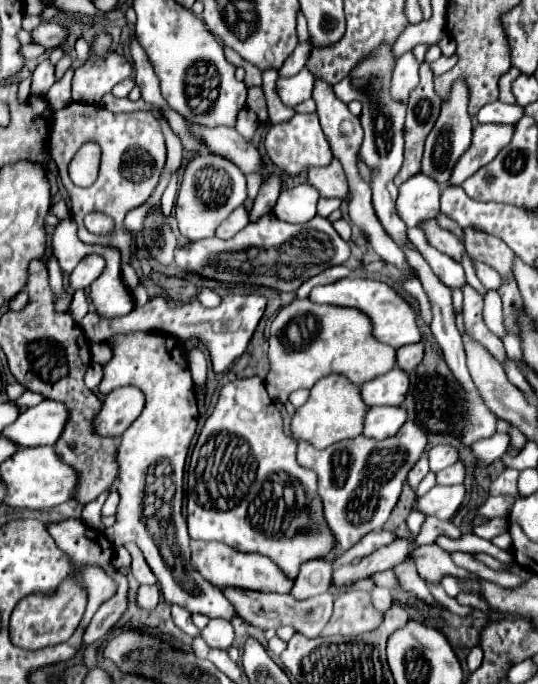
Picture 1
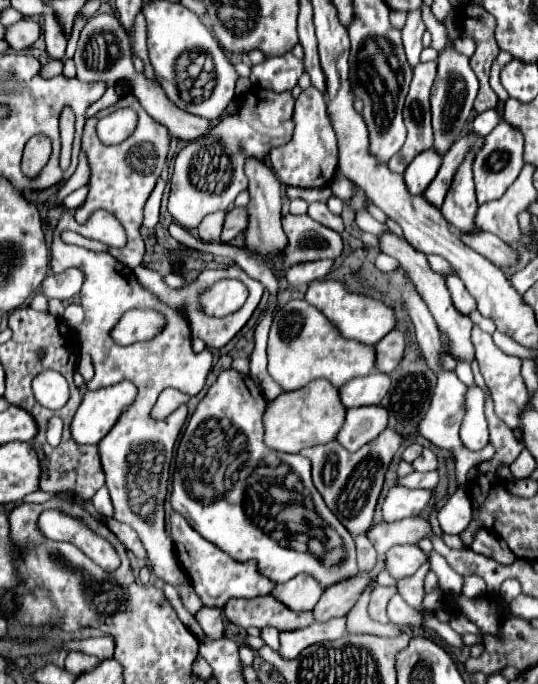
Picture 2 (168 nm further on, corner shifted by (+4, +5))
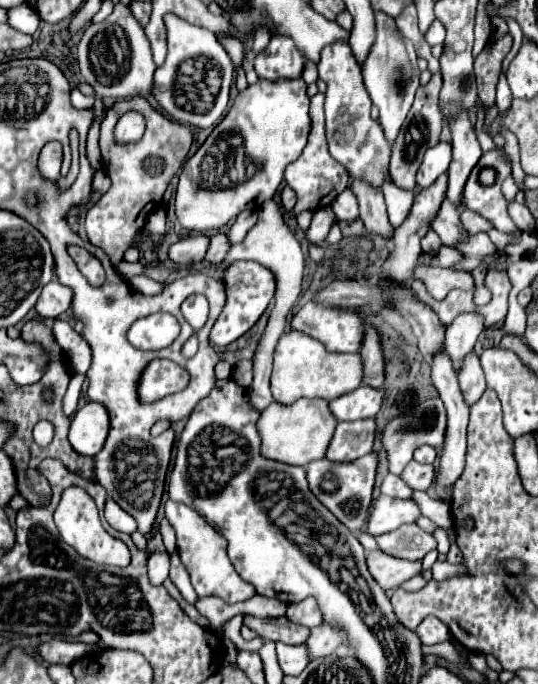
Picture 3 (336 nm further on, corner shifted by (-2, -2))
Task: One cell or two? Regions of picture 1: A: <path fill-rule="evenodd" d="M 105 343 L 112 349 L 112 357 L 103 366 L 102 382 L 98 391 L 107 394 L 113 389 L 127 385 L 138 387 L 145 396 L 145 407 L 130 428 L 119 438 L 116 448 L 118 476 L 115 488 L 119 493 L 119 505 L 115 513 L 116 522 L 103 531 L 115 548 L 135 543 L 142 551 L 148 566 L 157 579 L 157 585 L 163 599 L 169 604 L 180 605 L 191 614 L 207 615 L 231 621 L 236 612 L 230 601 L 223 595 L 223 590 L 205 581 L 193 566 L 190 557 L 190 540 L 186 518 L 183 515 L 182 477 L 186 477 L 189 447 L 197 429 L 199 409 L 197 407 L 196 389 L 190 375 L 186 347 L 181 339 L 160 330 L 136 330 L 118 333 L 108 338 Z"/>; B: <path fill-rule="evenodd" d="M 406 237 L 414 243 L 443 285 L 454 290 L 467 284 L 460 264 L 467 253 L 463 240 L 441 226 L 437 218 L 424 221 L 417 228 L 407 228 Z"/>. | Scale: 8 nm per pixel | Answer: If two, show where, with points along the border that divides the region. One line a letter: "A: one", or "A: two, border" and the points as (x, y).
A: one
B: two, border (417, 228), (432, 246), (459, 263)

